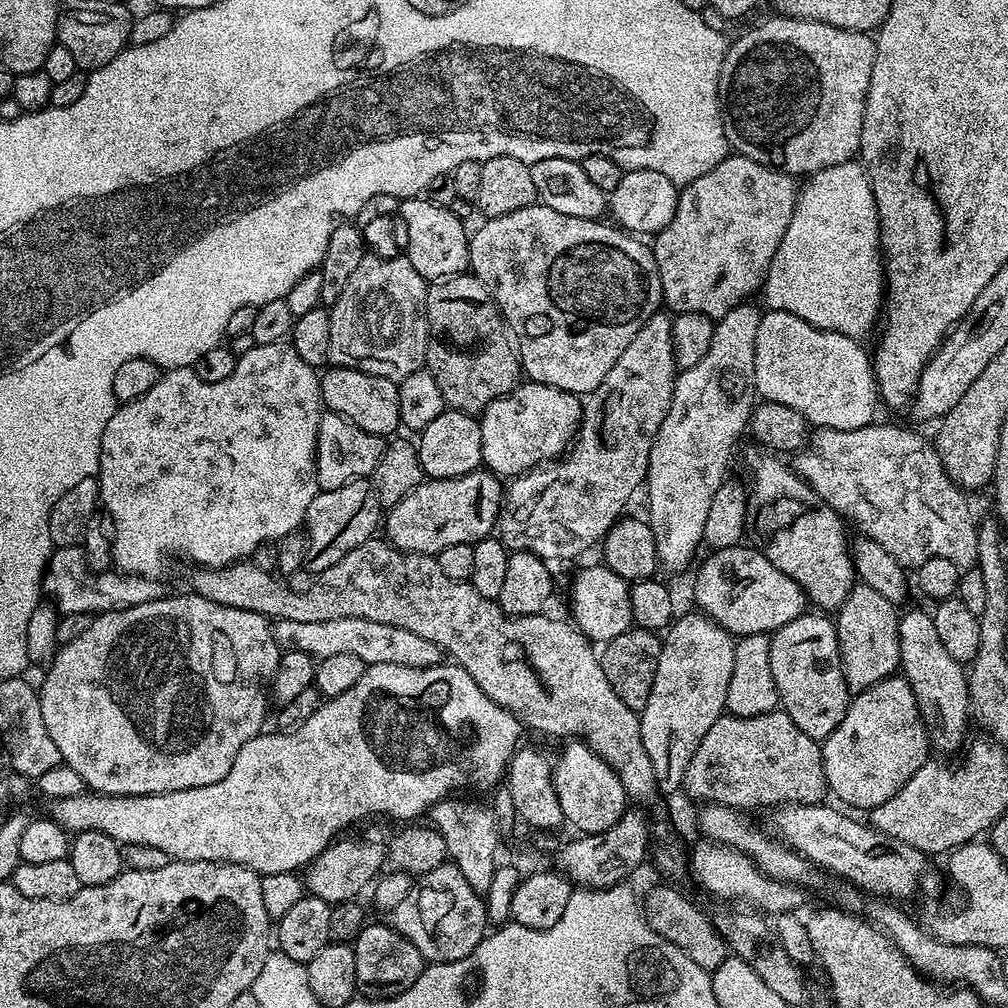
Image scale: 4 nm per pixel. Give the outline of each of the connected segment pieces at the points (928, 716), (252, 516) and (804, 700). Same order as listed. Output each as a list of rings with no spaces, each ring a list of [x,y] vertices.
[[[912,608],[900,616],[899,671],[914,690],[920,707],[920,719],[928,729],[929,745],[940,752],[956,752],[960,747],[961,751],[969,739],[968,673],[965,665],[950,658],[949,652],[942,647],[938,630],[934,630],[931,611],[923,612],[920,608]]]
[[[281,342],[279,344],[257,344],[255,348],[250,350],[249,353],[242,354],[238,357],[236,362],[236,369],[234,374],[230,374],[230,378],[226,378],[223,382],[202,382],[202,378],[198,378],[192,368],[174,368],[165,371],[160,377],[160,381],[154,386],[150,386],[150,390],[142,398],[137,400],[130,400],[121,403],[119,407],[115,409],[105,419],[104,430],[99,433],[98,443],[100,445],[100,470],[98,473],[98,479],[100,482],[100,504],[102,508],[108,511],[106,513],[107,519],[110,521],[110,533],[112,537],[112,563],[119,571],[129,576],[147,576],[149,578],[163,577],[164,572],[164,556],[189,556],[190,559],[196,563],[201,569],[206,568],[226,568],[237,562],[243,561],[251,552],[256,552],[264,543],[275,542],[281,540],[286,534],[297,531],[305,523],[308,515],[308,507],[310,502],[314,502],[318,491],[318,485],[316,482],[316,439],[318,438],[318,422],[320,421],[320,413],[322,411],[322,401],[320,399],[320,376],[317,369],[311,368],[306,362],[302,362],[302,358],[298,358],[298,350],[292,348],[291,343]]]
[[[816,615],[820,616],[799,616],[771,633],[770,674],[774,674],[774,686],[778,686],[779,707],[802,734],[810,734],[810,738],[822,742],[842,722],[850,693],[835,623],[827,615]]]

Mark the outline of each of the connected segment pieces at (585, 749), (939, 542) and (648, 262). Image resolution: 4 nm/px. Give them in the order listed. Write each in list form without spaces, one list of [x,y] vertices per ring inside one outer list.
[[[579,738],[565,744],[568,745],[561,750],[560,757],[555,757],[552,769],[554,790],[558,794],[558,804],[562,806],[565,821],[569,825],[572,823],[577,828],[575,831],[580,834],[604,833],[606,830],[610,830],[610,826],[614,826],[619,822],[626,810],[626,797],[622,782],[618,778],[616,771],[589,744],[585,744]]]
[[[873,422],[864,428],[858,430],[834,430],[833,428],[822,428],[811,433],[810,439],[805,443],[804,447],[794,456],[794,467],[805,482],[818,494],[818,498],[822,498],[830,505],[834,511],[849,525],[852,524],[857,529],[859,535],[869,536],[874,542],[878,542],[878,546],[882,546],[888,553],[897,560],[897,562],[906,570],[919,570],[922,562],[926,562],[930,558],[950,558],[950,562],[954,562],[961,570],[967,570],[976,564],[978,558],[978,532],[977,517],[972,517],[972,508],[968,505],[965,489],[955,484],[948,477],[948,472],[942,466],[940,456],[936,453],[935,443],[931,439],[928,440],[924,436],[919,436],[916,432],[911,432],[908,428],[899,428],[896,424],[880,424],[881,422]]]
[[[539,202],[526,206],[522,210],[514,210],[514,214],[494,216],[483,222],[485,224],[477,232],[471,233],[468,242],[470,272],[471,275],[480,279],[482,286],[486,286],[486,290],[500,308],[500,315],[504,317],[504,323],[514,337],[523,375],[533,384],[554,386],[558,390],[577,394],[593,392],[602,382],[602,378],[606,378],[606,374],[610,374],[614,362],[618,362],[618,358],[622,358],[622,350],[626,350],[626,346],[630,346],[630,342],[634,342],[634,334],[638,334],[638,330],[642,330],[646,321],[661,307],[660,275],[651,247],[647,243],[643,244],[645,242],[643,239],[629,234],[622,227],[613,226],[611,223],[604,224],[605,222],[600,220],[570,218],[566,214],[558,214],[558,210],[550,210],[550,206]]]

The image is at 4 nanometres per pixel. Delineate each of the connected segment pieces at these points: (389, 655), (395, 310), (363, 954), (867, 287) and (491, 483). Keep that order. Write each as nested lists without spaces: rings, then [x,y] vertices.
[[[334,618],[330,622],[290,622],[277,620],[272,624],[272,633],[276,639],[281,653],[301,652],[315,658],[317,661],[325,660],[334,654],[355,654],[362,658],[365,666],[370,664],[397,664],[407,668],[432,668],[445,659],[444,649],[434,642],[426,642],[426,638],[418,638],[418,634],[410,634],[402,626],[386,626],[386,622],[370,622],[366,618]]]
[[[365,254],[358,262],[358,270],[350,277],[350,282],[338,294],[330,306],[330,354],[328,364],[337,368],[357,368],[366,374],[381,376],[387,380],[402,381],[410,374],[425,367],[424,359],[428,349],[428,318],[424,303],[428,300],[429,281],[414,270],[407,255],[380,257]]]
[[[365,923],[362,934],[358,934],[354,950],[354,974],[356,975],[356,991],[361,997],[381,1000],[387,996],[402,994],[424,973],[426,961],[423,954],[398,930],[384,924]]]
[[[850,159],[845,164],[824,168],[821,172],[814,172],[805,184],[808,185],[805,188],[803,185],[799,189],[796,205],[794,206],[794,214],[790,218],[790,226],[786,226],[786,234],[774,254],[774,262],[770,266],[767,278],[764,280],[762,297],[764,296],[765,302],[768,303],[767,307],[771,310],[782,310],[783,312],[794,314],[798,318],[810,322],[816,328],[825,328],[831,332],[841,332],[847,336],[864,338],[864,335],[875,326],[876,319],[878,319],[877,324],[881,319],[882,305],[886,300],[886,281],[882,267],[882,249],[880,246],[880,215],[874,202],[872,184],[868,181],[868,174],[863,163],[857,162],[855,159]]]
[[[477,470],[465,476],[445,480],[425,479],[424,483],[410,490],[410,494],[402,498],[402,502],[387,509],[386,519],[382,524],[383,535],[399,552],[423,552],[426,556],[435,556],[437,552],[446,550],[446,546],[473,545],[476,541],[485,539],[491,533],[488,532],[491,528],[493,531],[497,527],[505,494],[505,489],[502,484],[500,488],[499,483],[501,481],[487,470]]]

